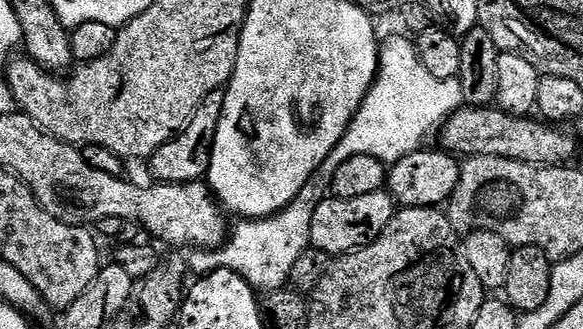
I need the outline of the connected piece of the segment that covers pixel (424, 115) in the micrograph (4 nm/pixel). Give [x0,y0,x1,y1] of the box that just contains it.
[187,36,463,291]

